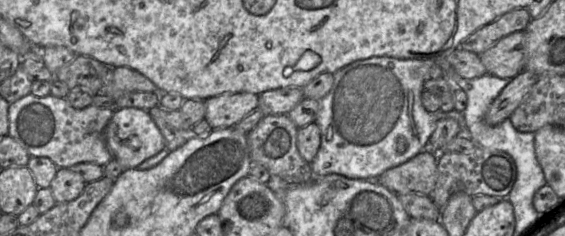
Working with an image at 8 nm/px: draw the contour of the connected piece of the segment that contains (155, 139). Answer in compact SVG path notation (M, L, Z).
M124 107L116 108L105 128L105 141L116 159L124 169L136 168L146 159L158 154L165 147L165 139L147 110Z

